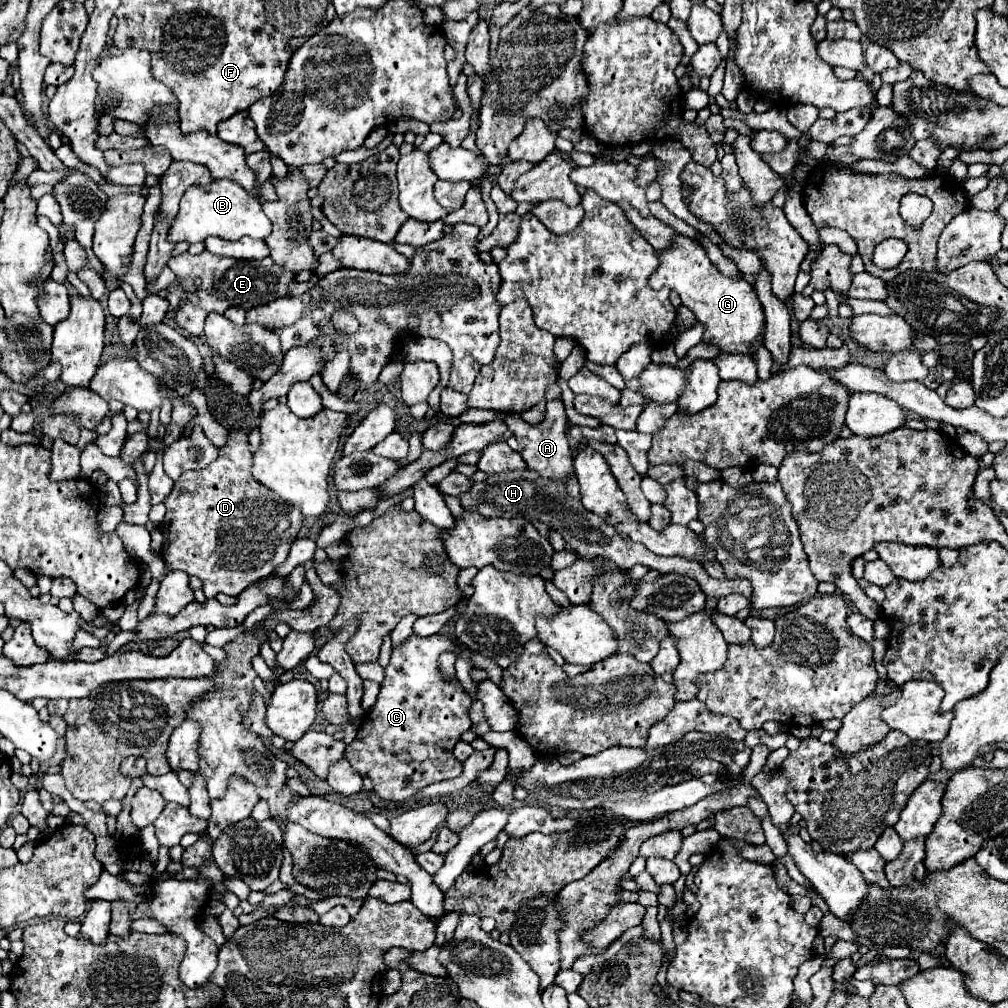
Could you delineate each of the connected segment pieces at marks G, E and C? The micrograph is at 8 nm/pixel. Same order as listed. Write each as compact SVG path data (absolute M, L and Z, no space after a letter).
M680 235L680 241L668 249L668 253L656 253L658 269L648 279L650 287L656 291L662 287L670 287L680 295L682 305L688 307L696 319L704 325L704 343L710 343L726 353L752 353L752 343L762 333L762 309L756 297L756 291L750 283L728 279L712 267L706 251L690 237Z
M208 251L200 253L200 255L190 255L190 253L182 253L176 255L168 261L170 269L176 273L178 279L184 277L198 277L204 279L200 291L196 293L188 293L186 295L186 305L176 311L176 321L180 327L184 327L188 333L192 333L194 337L198 337L204 329L204 321L208 313L224 313L228 307L232 305L240 305L242 309L252 309L256 305L268 303L270 299L276 297L290 297L288 285L292 281L296 281L296 273L288 273L284 269L280 269L278 265L274 265L274 261L270 257L264 257L260 261L240 261L240 259L226 259L226 257L218 257L212 255Z
M412 635L404 645L396 647L392 651L390 665L386 667L386 677L380 685L376 705L372 707L372 711L368 711L364 715L354 743L346 747L346 759L350 761L350 765L358 773L370 775L370 779L374 783L374 791L382 799L404 801L404 799L412 797L416 791L420 791L432 783L438 783L444 779L454 779L462 773L462 763L454 759L452 751L454 751L454 745L458 743L460 735L464 731L468 731L472 725L472 721L468 719L468 709L472 705L472 699L466 695L464 687L458 681L442 679L442 675L438 671L438 655L444 651L456 651L458 655L464 653L466 657L472 655L470 649L462 649L462 651L456 649L452 645L452 637L440 637L440 635L432 635L426 639Z

